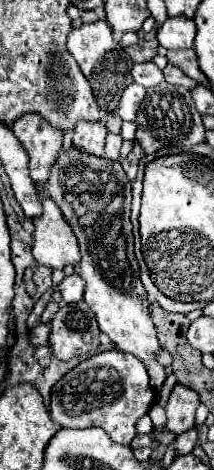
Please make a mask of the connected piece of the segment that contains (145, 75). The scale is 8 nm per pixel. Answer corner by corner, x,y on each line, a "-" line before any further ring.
143,62
143,64
135,64
131,70
131,76
137,84
151,88
157,86
163,80
163,72
153,64
153,62

